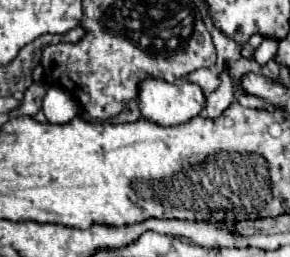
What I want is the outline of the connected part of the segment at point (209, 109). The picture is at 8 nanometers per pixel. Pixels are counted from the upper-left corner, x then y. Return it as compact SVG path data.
M225 67L225 71L221 71L221 89L216 89L206 97L201 115L215 119L233 103L234 99L233 83L229 77L229 69Z

